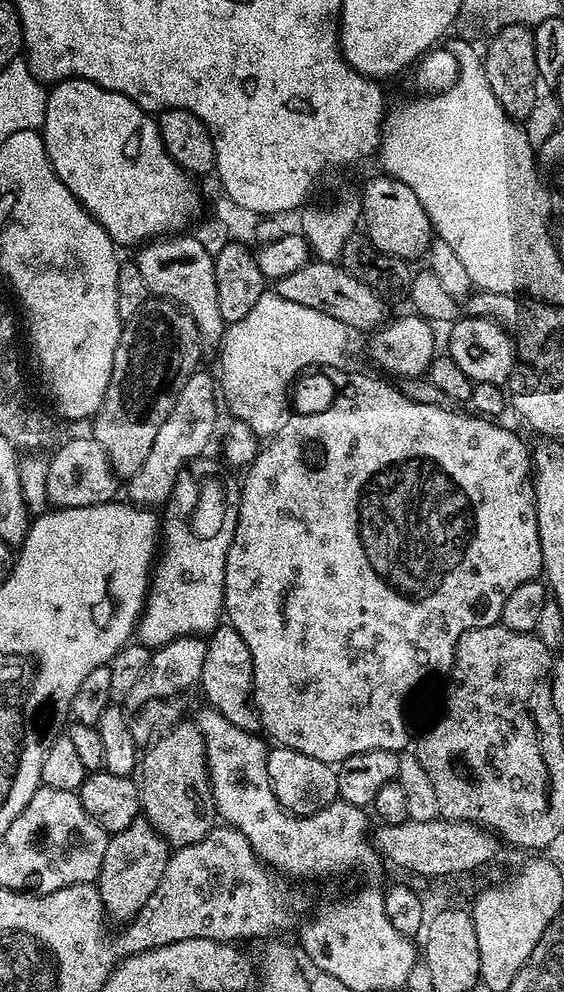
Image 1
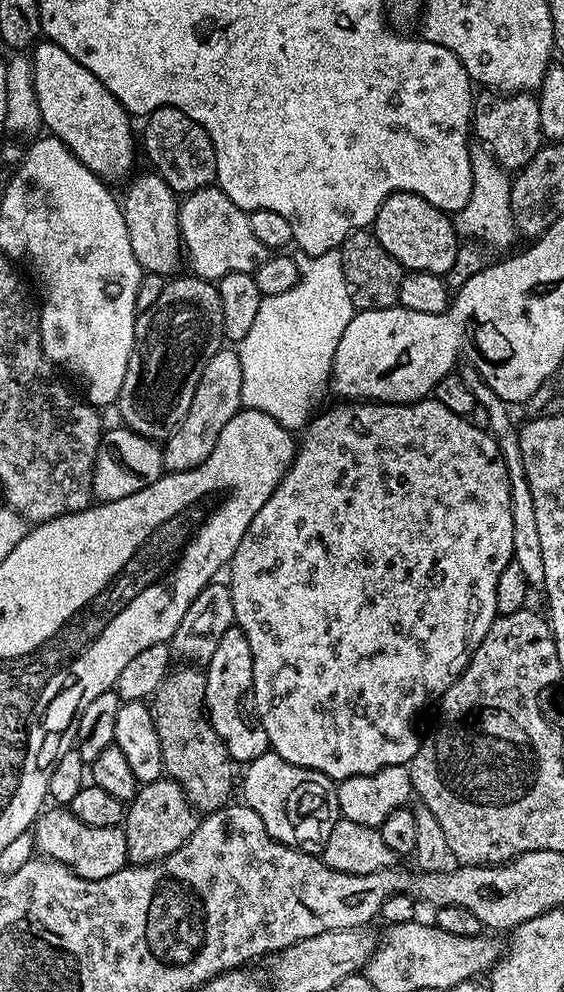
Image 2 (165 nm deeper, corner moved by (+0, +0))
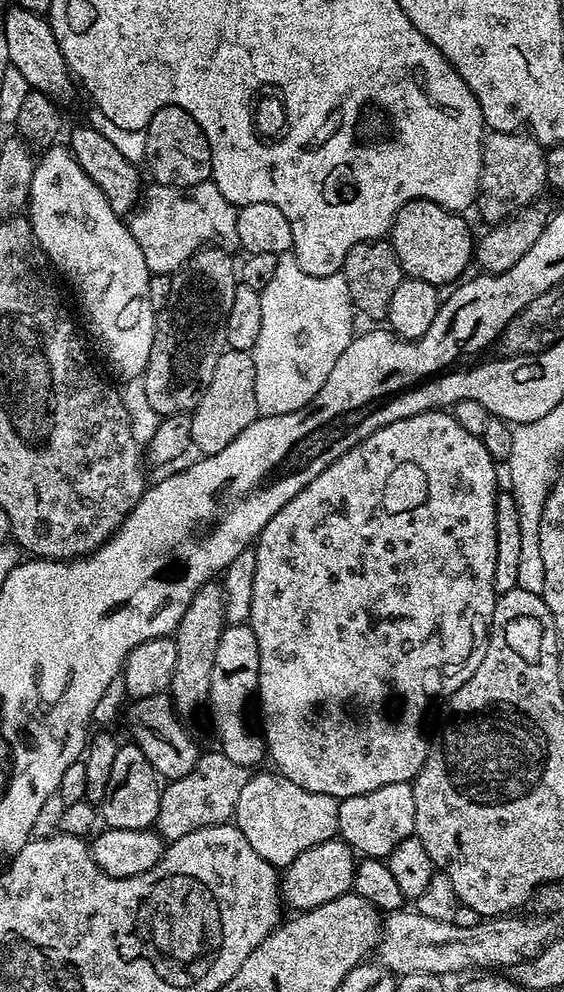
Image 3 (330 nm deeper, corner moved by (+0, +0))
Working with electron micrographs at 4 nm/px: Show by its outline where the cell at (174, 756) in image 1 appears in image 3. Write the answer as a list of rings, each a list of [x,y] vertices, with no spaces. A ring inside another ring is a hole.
[[[220,582],[203,584],[194,594],[186,614],[182,614],[182,622],[174,633],[178,662],[174,666],[174,678],[170,695],[172,704],[181,717],[195,710],[196,704],[204,704],[210,694],[210,674],[214,670],[214,653],[218,650],[218,638],[222,638],[222,630],[226,627],[226,601],[224,585]]]

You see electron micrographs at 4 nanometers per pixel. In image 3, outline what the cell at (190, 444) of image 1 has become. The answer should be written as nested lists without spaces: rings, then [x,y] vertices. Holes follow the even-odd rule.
[[[226,350],[222,358],[218,358],[218,366],[214,366],[214,378],[210,378],[210,386],[206,386],[206,394],[198,402],[198,406],[190,413],[190,434],[192,448],[200,456],[213,456],[218,450],[230,446],[250,422],[260,415],[258,398],[254,394],[254,362],[251,352],[234,352]]]

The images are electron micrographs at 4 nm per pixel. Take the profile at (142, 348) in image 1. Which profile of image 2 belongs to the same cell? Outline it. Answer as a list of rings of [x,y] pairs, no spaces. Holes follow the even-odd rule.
[[[183,275],[169,279],[158,294],[158,302],[137,315],[134,346],[118,401],[123,427],[157,442],[167,440],[186,418],[202,370],[224,340],[219,287],[213,281]]]

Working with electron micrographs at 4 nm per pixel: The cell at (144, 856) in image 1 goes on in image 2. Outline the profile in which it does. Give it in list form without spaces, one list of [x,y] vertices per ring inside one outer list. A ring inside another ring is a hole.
[[[161,778],[139,785],[135,798],[127,801],[122,825],[129,865],[152,864],[174,854],[174,850],[178,850],[178,846],[182,846],[190,834],[194,834],[197,823],[198,813],[177,780]]]

